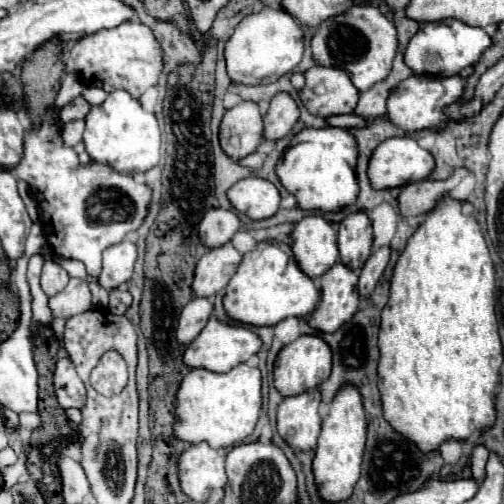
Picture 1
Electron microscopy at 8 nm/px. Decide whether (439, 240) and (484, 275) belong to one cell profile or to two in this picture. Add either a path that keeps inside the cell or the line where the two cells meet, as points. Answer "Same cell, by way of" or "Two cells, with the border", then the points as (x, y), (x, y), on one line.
Same cell, by way of (475, 276), (478, 286), (484, 281)

